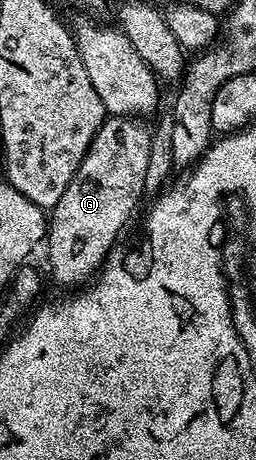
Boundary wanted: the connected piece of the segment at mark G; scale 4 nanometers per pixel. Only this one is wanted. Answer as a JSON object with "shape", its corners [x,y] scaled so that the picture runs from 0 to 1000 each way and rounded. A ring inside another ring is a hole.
{"shape":[[[500,248],[414,257],[355,307],[293,385],[184,476],[191,580],[211,607],[254,624],[332,620],[410,578],[426,548],[477,517],[473,500],[570,430],[563,393],[586,354],[586,278]]]}

